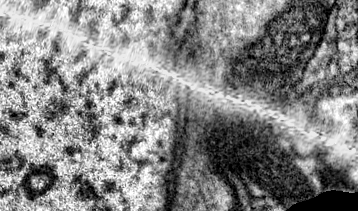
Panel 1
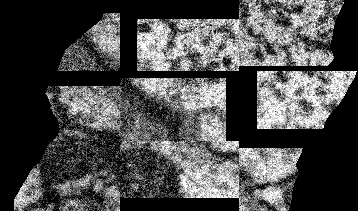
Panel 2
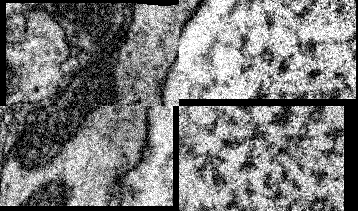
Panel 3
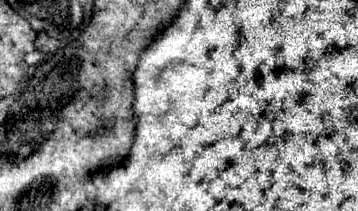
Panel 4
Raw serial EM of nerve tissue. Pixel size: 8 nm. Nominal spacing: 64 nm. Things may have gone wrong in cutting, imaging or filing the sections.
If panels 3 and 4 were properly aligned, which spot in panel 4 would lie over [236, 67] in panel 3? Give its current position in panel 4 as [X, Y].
[210, 64]

